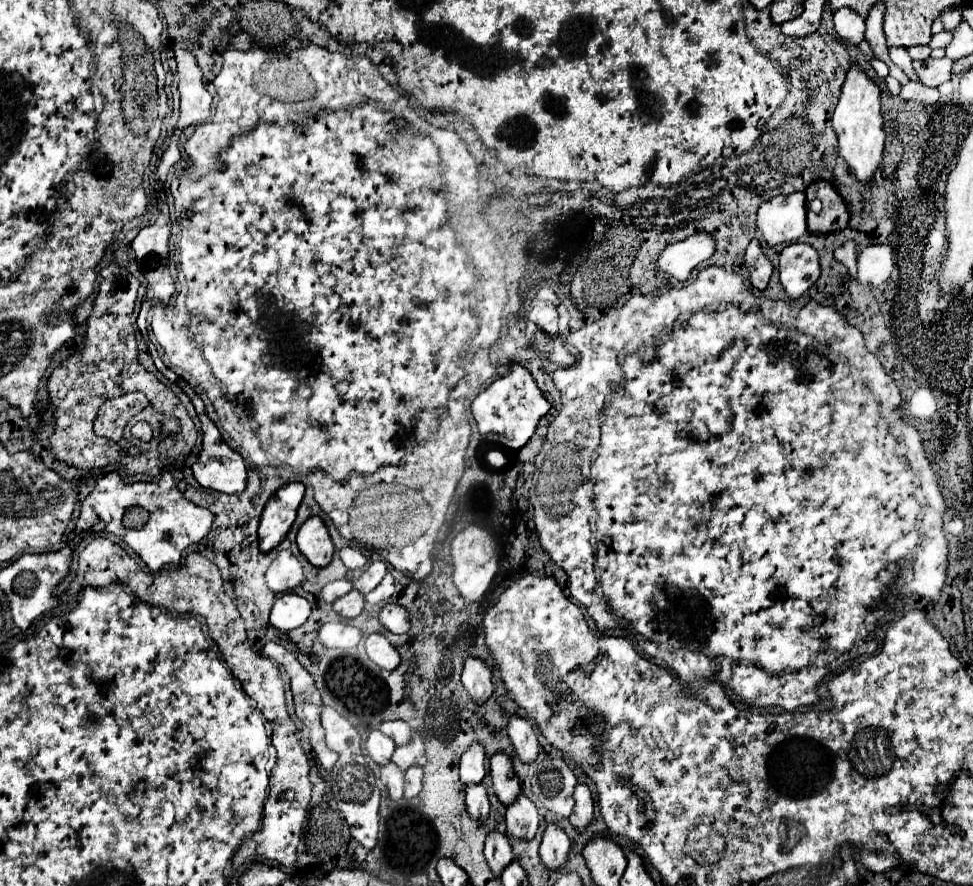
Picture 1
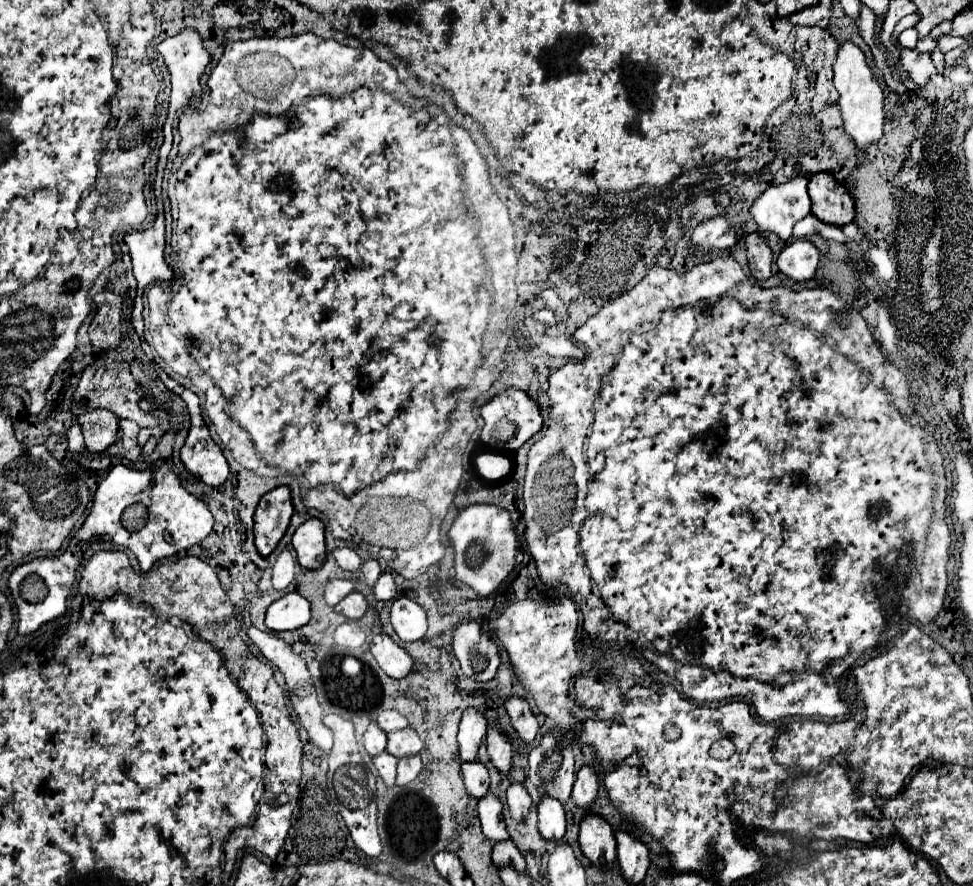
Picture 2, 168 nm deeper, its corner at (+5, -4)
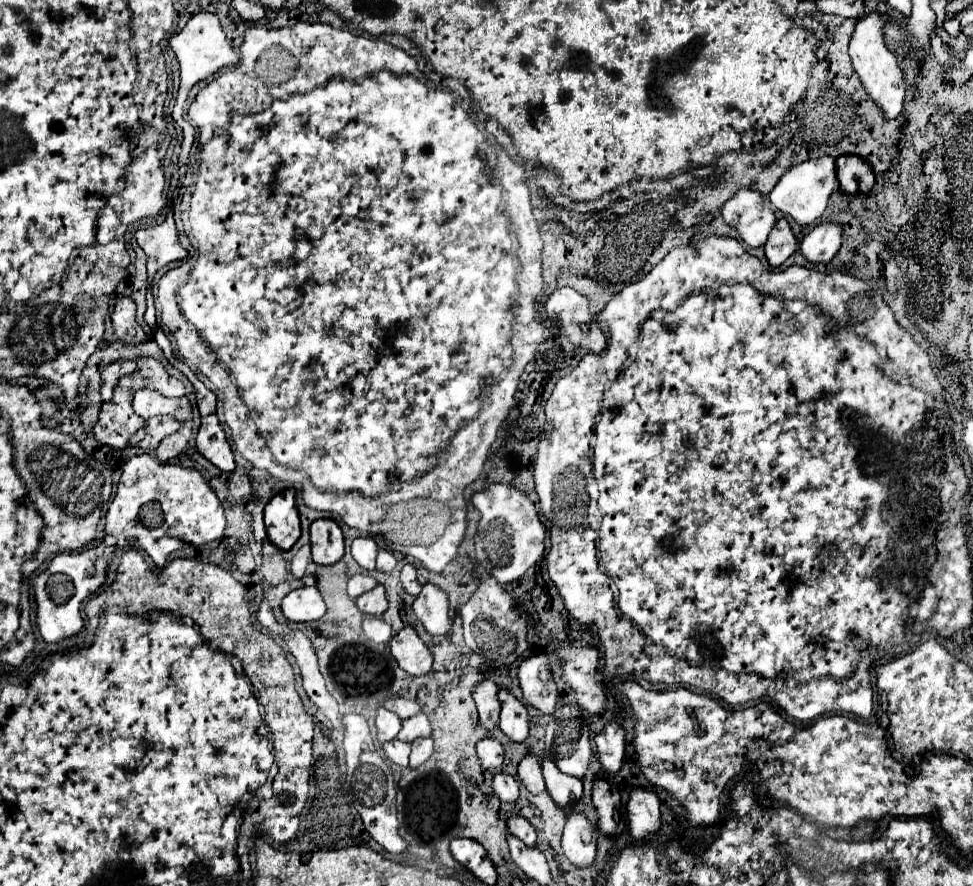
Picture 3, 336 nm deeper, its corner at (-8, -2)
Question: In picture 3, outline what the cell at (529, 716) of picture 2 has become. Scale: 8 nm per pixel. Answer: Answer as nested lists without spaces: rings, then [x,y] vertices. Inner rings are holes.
[[[530,655],[528,659],[524,659],[518,669],[518,681],[530,707],[538,709],[544,715],[554,713],[558,691],[544,657]]]

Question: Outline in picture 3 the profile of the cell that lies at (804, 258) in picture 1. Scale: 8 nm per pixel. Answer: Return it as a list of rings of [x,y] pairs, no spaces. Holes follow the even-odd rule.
[[[836,223],[816,225],[800,243],[800,253],[810,263],[830,263],[838,253],[842,241],[842,227]]]

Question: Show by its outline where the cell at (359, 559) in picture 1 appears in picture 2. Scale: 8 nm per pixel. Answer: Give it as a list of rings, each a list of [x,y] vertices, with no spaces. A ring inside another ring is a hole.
[[[337,547],[335,551],[333,551],[333,557],[335,557],[335,561],[339,563],[339,567],[341,569],[345,569],[345,571],[359,571],[361,569],[361,563],[363,563],[363,559],[355,553],[355,549],[351,549],[351,547]]]

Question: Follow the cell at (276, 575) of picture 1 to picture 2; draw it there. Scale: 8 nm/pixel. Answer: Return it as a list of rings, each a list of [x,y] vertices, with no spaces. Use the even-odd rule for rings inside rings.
[[[283,551],[275,565],[273,565],[273,587],[277,591],[283,591],[289,587],[289,583],[293,581],[293,555],[289,551]]]

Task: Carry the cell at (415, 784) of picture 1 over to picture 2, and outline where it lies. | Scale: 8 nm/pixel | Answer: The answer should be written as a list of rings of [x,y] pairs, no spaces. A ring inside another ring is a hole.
[[[405,757],[397,765],[397,785],[411,783],[421,773],[421,757]]]

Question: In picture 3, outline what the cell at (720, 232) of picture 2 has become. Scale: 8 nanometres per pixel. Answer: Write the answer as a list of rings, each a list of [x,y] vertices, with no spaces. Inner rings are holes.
[[[742,189],[726,201],[722,207],[722,217],[750,247],[762,247],[776,223],[770,201],[750,189]]]

